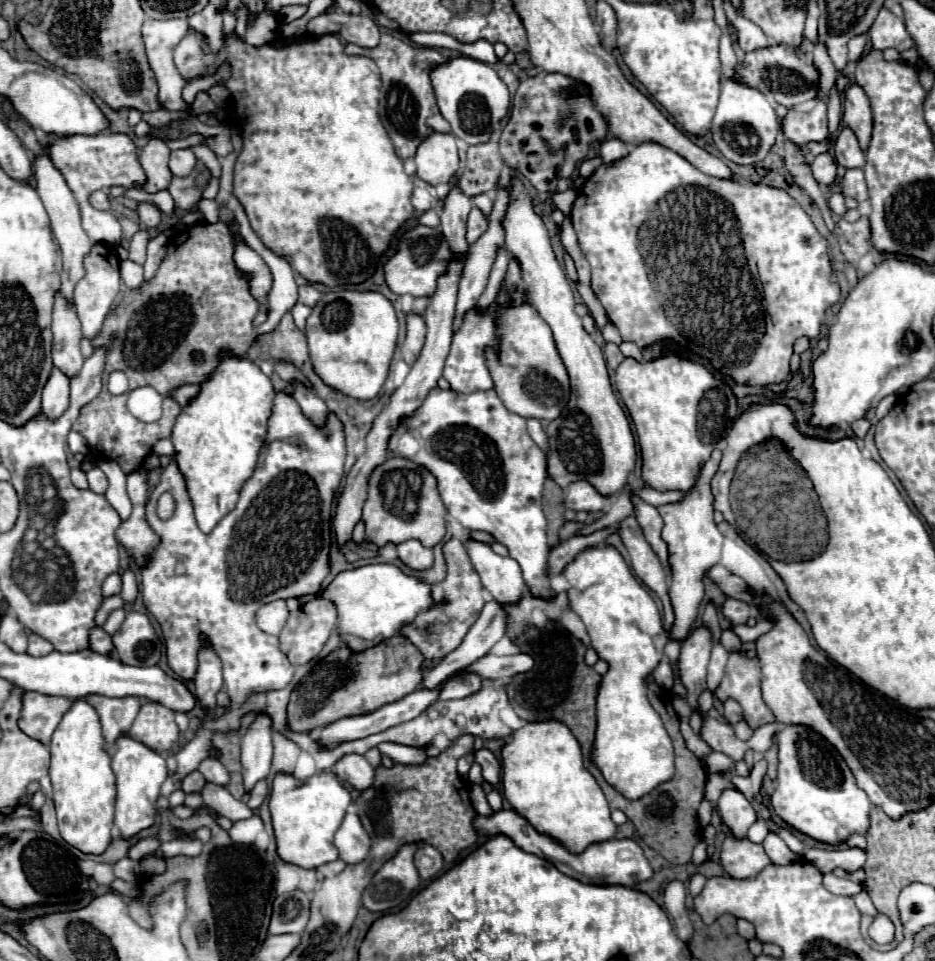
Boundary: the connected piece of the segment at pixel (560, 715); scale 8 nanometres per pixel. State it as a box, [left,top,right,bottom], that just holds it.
[507,623,603,783]

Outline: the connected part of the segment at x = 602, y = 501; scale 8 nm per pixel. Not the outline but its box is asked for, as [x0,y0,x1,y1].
[563,481,611,511]

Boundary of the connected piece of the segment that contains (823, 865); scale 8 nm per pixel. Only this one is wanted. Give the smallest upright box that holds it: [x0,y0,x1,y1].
[805,847,867,873]

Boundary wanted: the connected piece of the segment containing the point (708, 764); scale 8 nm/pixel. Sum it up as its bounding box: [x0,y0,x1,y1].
[703,751,735,773]

